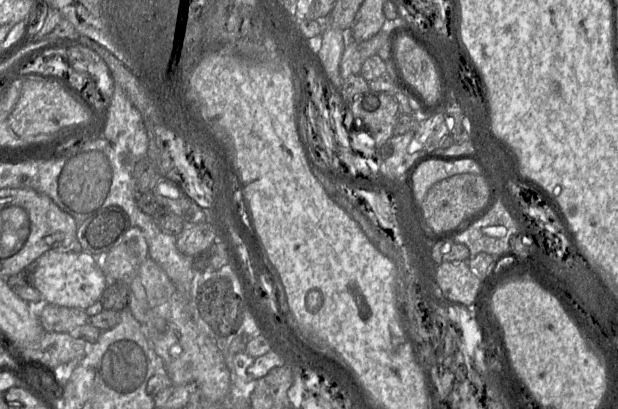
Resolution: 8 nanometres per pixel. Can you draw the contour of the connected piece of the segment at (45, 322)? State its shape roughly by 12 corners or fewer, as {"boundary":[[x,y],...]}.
{"boundary":[[41,311],[39,326],[51,335],[70,334],[89,318],[75,311]]}

